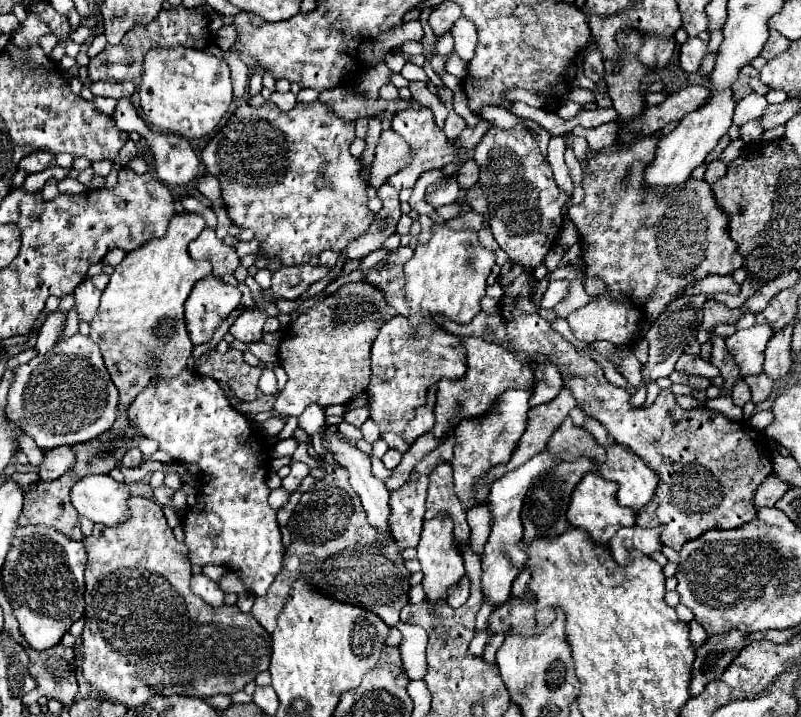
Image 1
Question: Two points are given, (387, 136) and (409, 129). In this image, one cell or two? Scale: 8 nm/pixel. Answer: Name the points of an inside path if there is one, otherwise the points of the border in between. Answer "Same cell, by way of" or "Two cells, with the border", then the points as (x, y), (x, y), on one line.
Two cells, with the border (387, 183), (387, 180), (395, 172), (404, 168), (412, 160), (412, 152), (409, 145), (391, 129)

